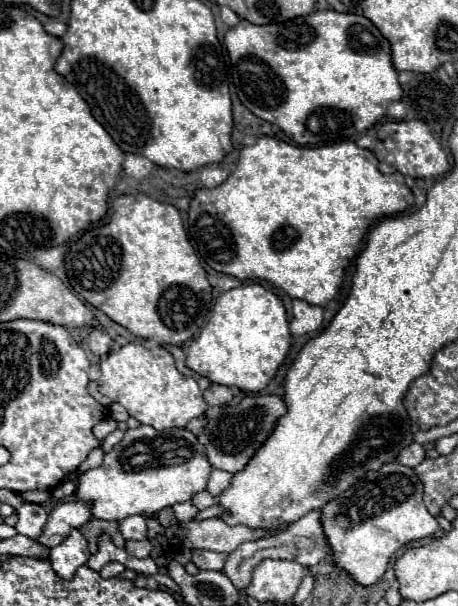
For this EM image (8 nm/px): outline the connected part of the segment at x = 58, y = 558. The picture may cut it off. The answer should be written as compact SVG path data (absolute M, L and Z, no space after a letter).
M72 530L70 536L50 550L50 562L58 578L72 578L76 568L84 566L88 560L88 544L78 530Z

